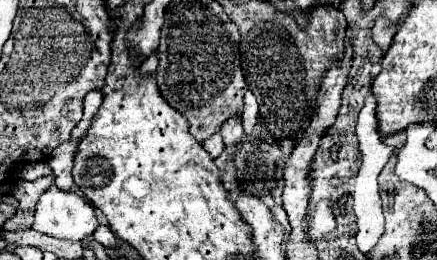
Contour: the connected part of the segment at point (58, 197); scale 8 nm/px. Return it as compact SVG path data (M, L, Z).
M52 183L36 203L32 229L60 239L80 241L96 229L94 205L76 191L62 191Z

